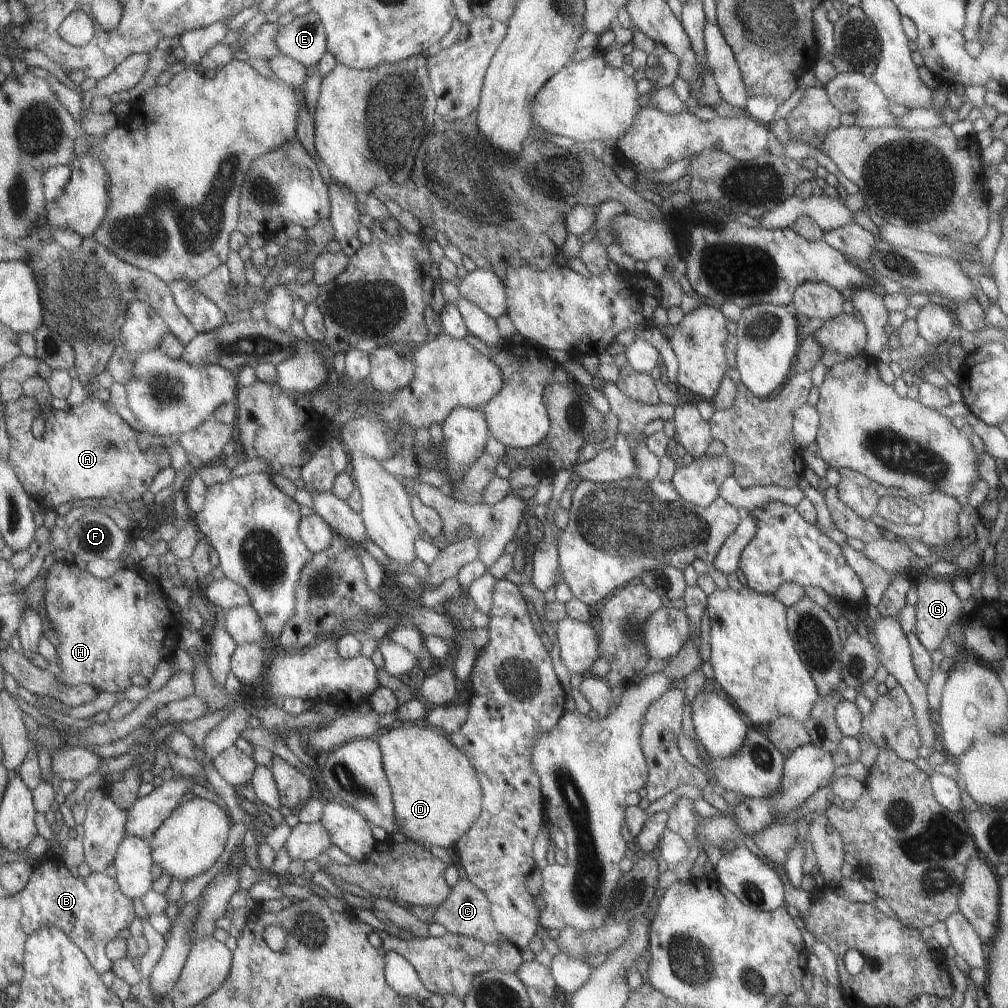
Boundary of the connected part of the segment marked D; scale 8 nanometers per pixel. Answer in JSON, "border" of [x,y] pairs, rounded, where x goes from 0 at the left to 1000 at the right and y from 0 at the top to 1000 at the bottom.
{"border":[[[411,718],[382,723],[376,730],[380,742],[380,759],[391,791],[392,810],[396,815],[394,831],[408,833],[422,841],[435,839],[445,842],[467,824],[478,809],[479,784],[467,754],[449,736],[429,721]]]}

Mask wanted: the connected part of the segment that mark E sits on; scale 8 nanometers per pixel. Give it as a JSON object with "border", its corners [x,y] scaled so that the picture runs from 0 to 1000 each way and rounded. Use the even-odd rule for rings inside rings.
{"border":[[[314,12],[293,17],[281,26],[273,38],[273,44],[281,56],[287,56],[305,66],[315,63],[325,52],[324,34]]]}

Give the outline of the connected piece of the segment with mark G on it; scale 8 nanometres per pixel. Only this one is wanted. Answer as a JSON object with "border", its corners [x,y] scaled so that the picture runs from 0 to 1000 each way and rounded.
{"border":[[[919,570],[908,576],[908,581],[910,582],[910,599],[907,600],[909,615],[905,627],[916,643],[925,648],[931,644],[933,637],[942,627],[942,623],[955,611],[954,597],[945,588],[942,575]]]}

